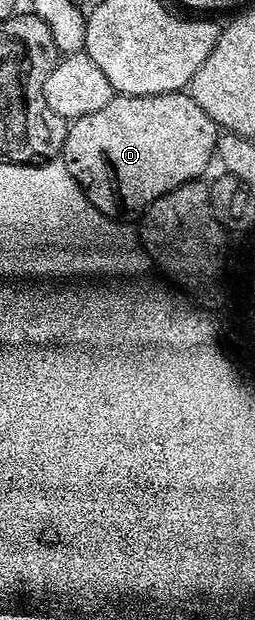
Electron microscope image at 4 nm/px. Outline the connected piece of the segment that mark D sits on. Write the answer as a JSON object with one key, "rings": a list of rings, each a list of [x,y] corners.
{"rings":[[[173,90],[167,94],[146,96],[115,93],[104,108],[88,112],[88,116],[75,118],[67,125],[60,161],[95,208],[109,218],[126,220],[129,214],[141,215],[160,196],[201,179],[210,161],[215,161],[219,135],[220,128],[212,116],[196,104],[189,92]]]}

